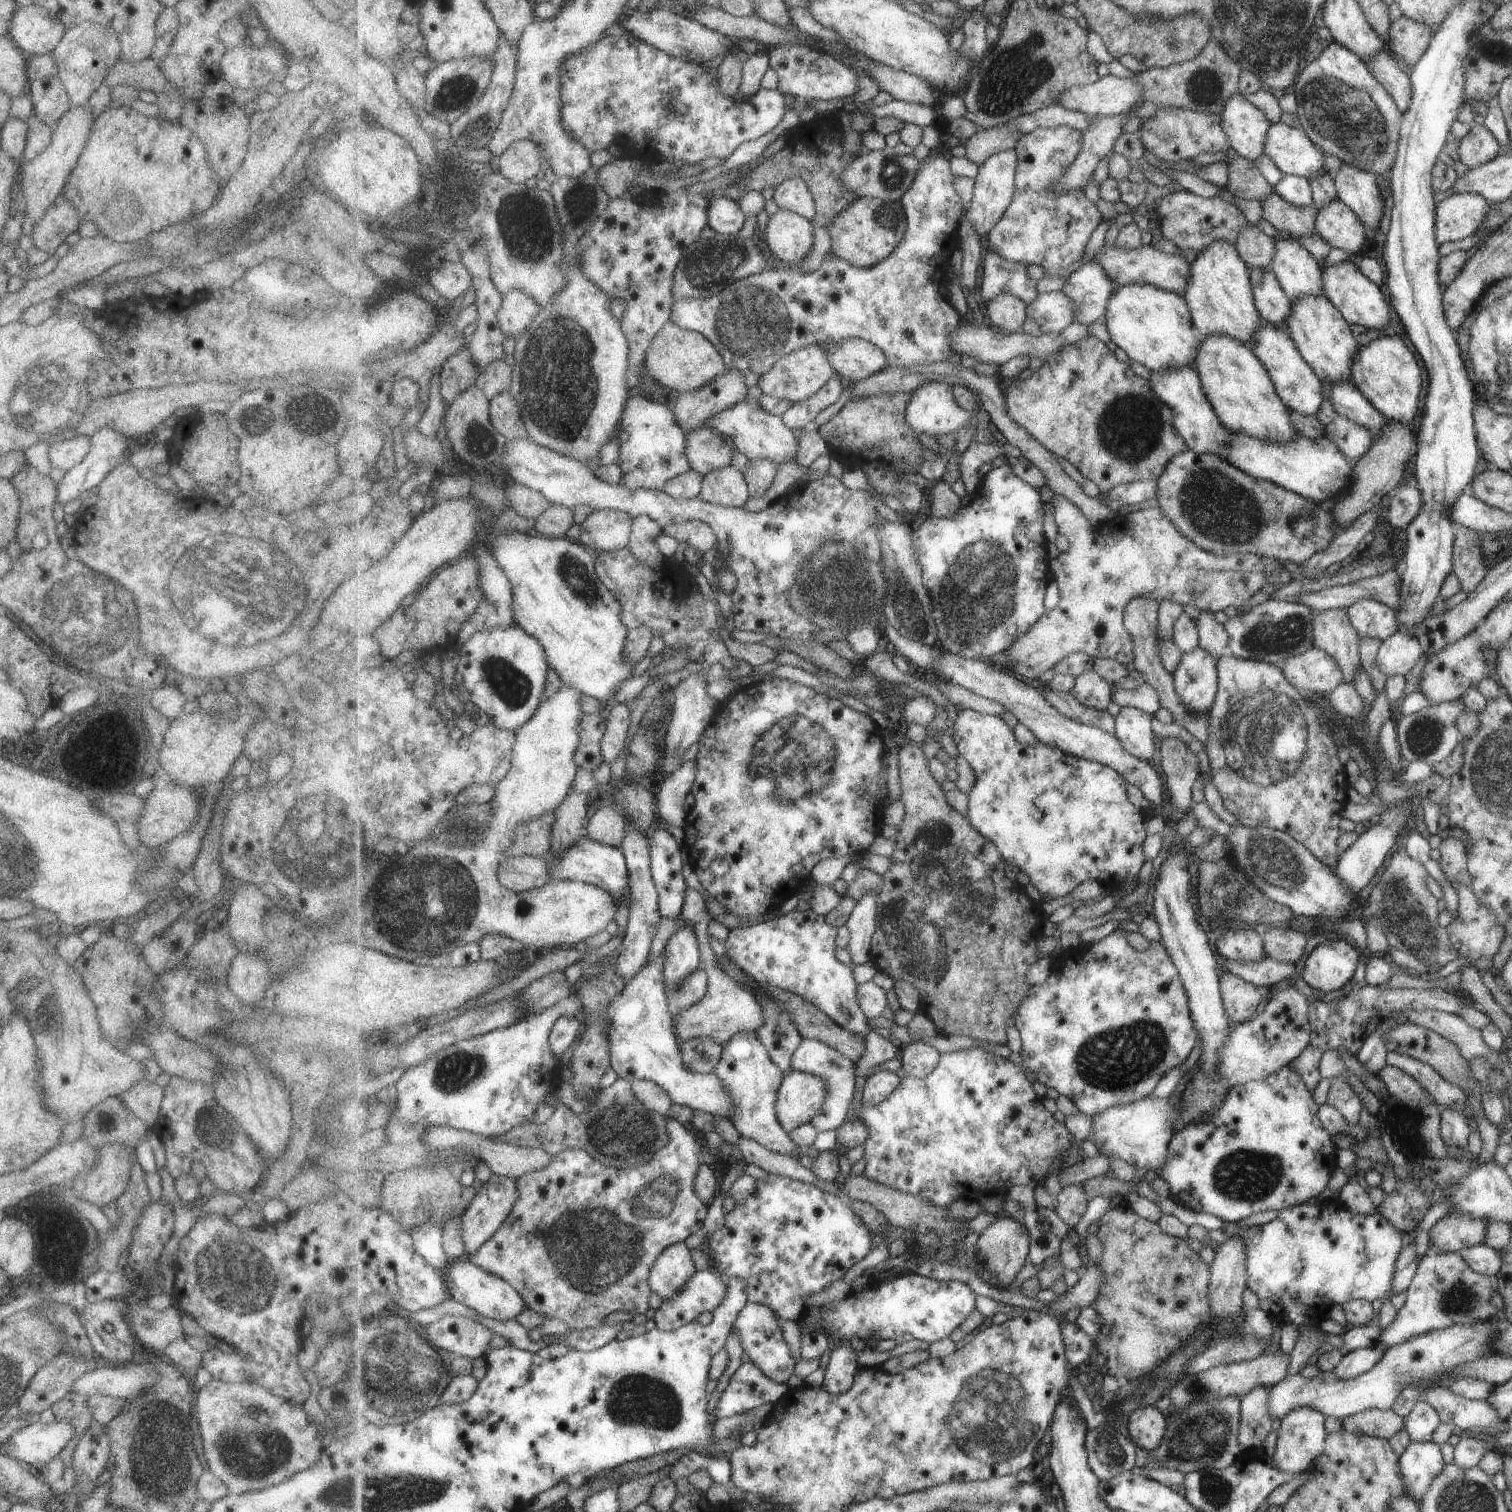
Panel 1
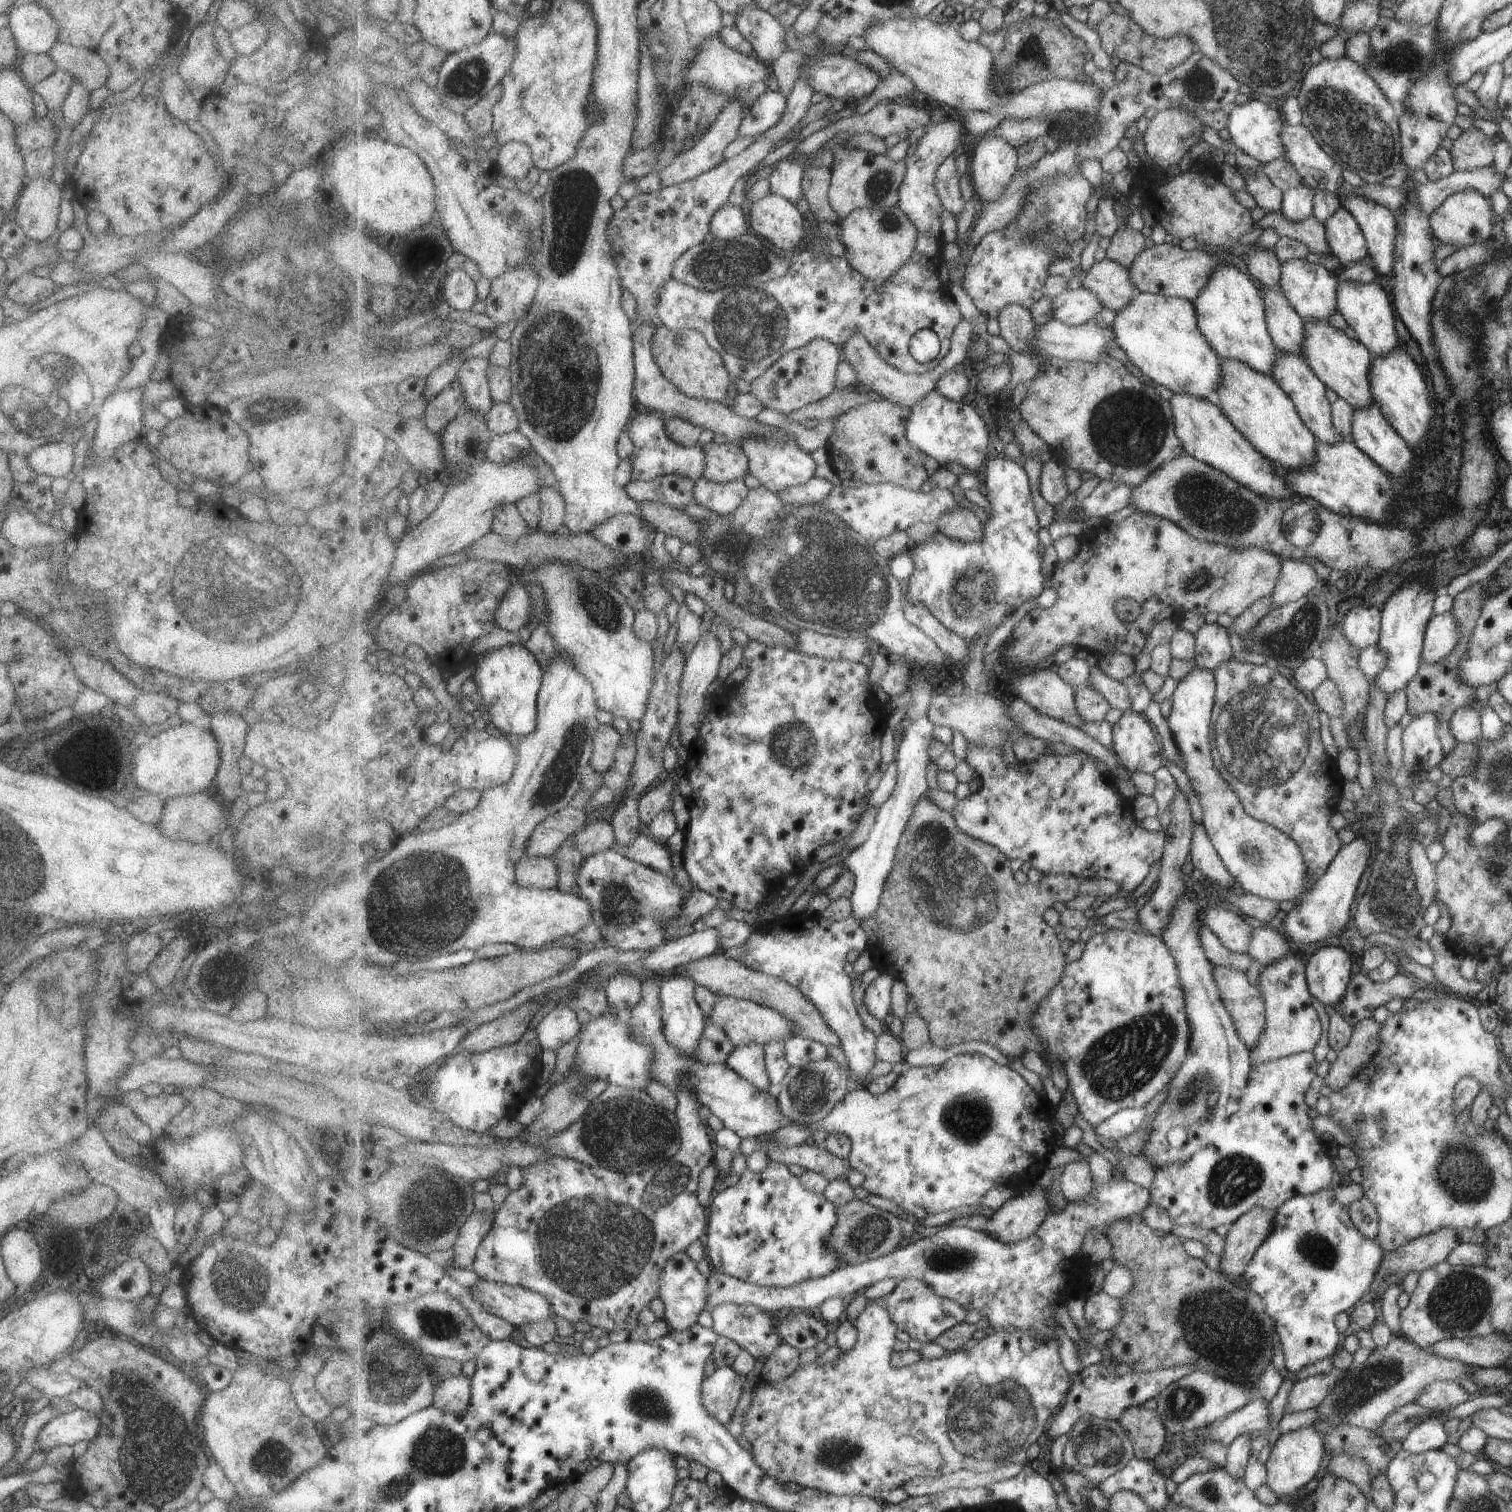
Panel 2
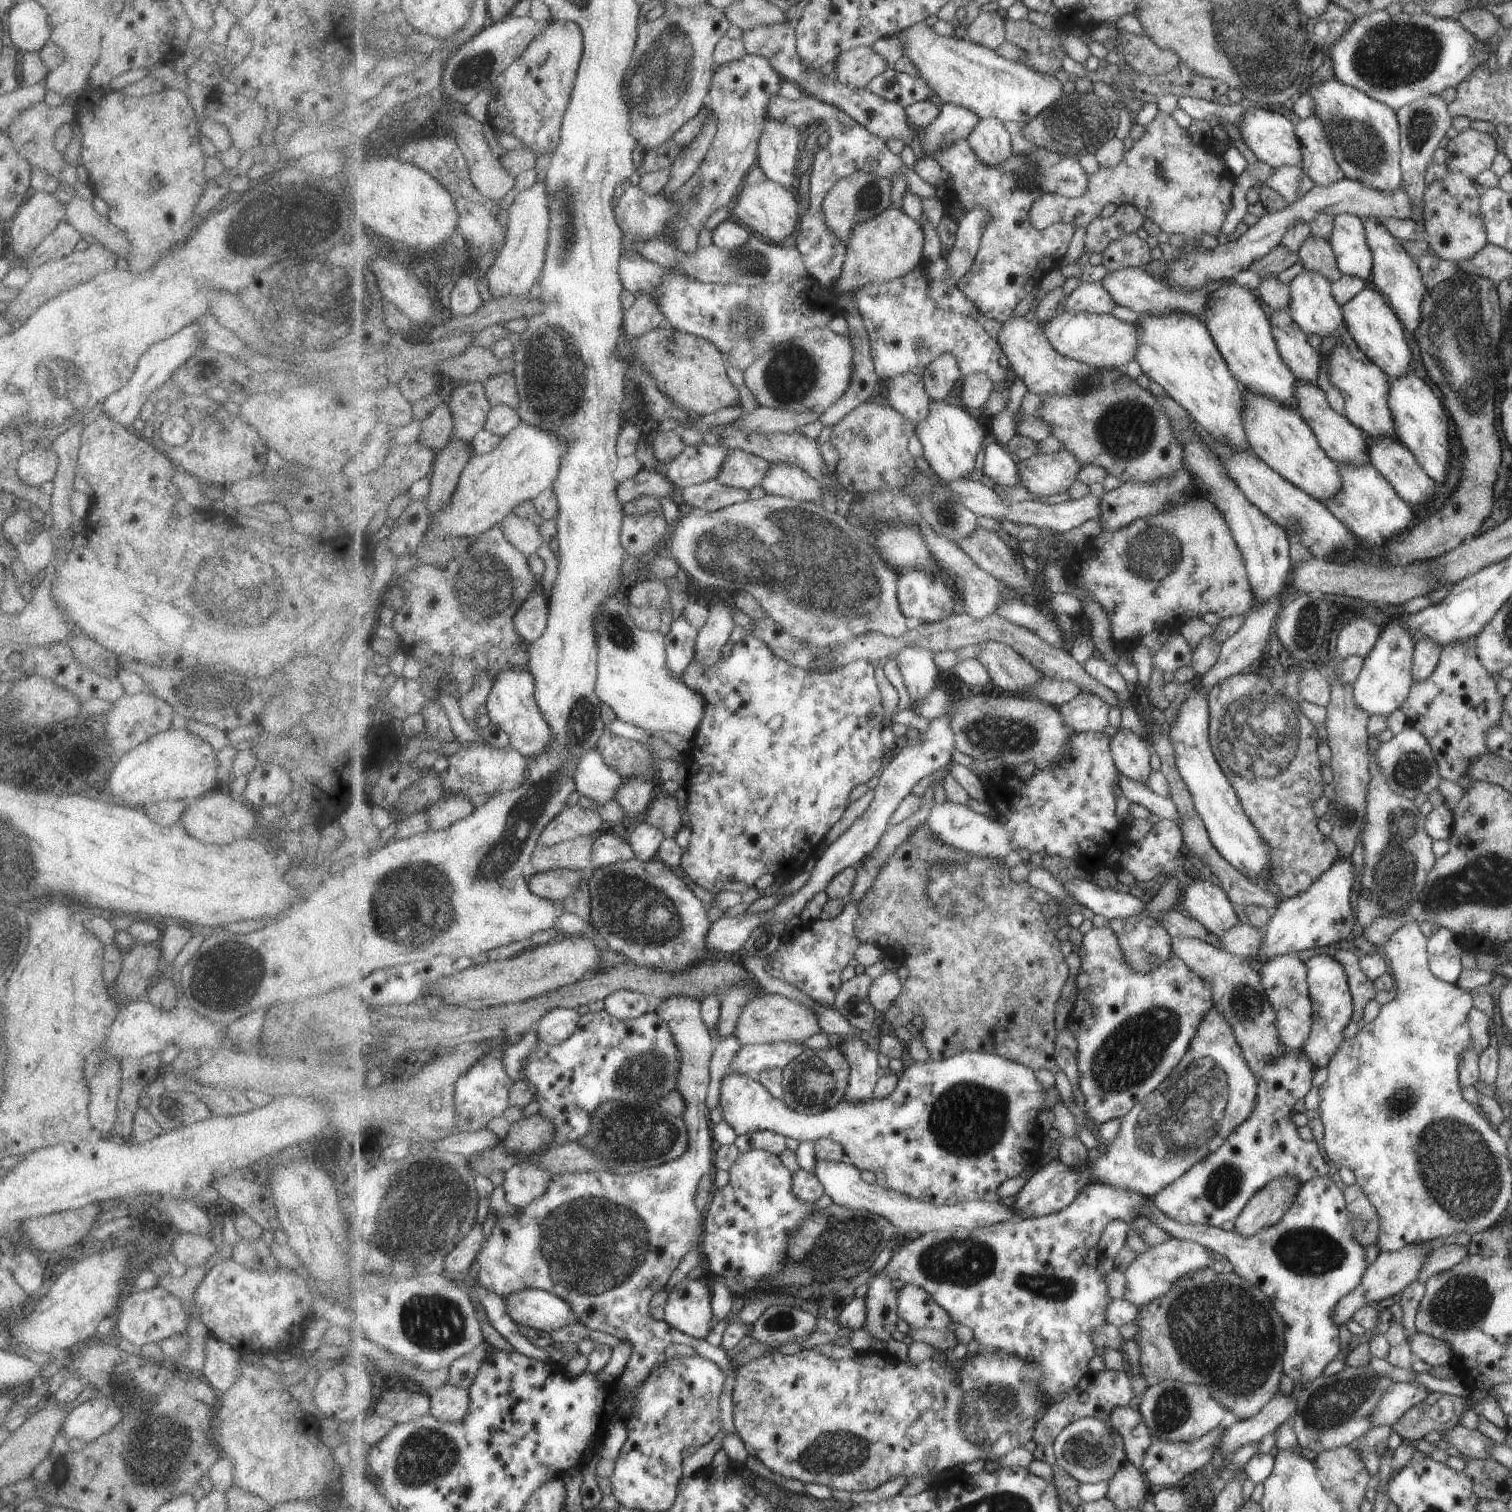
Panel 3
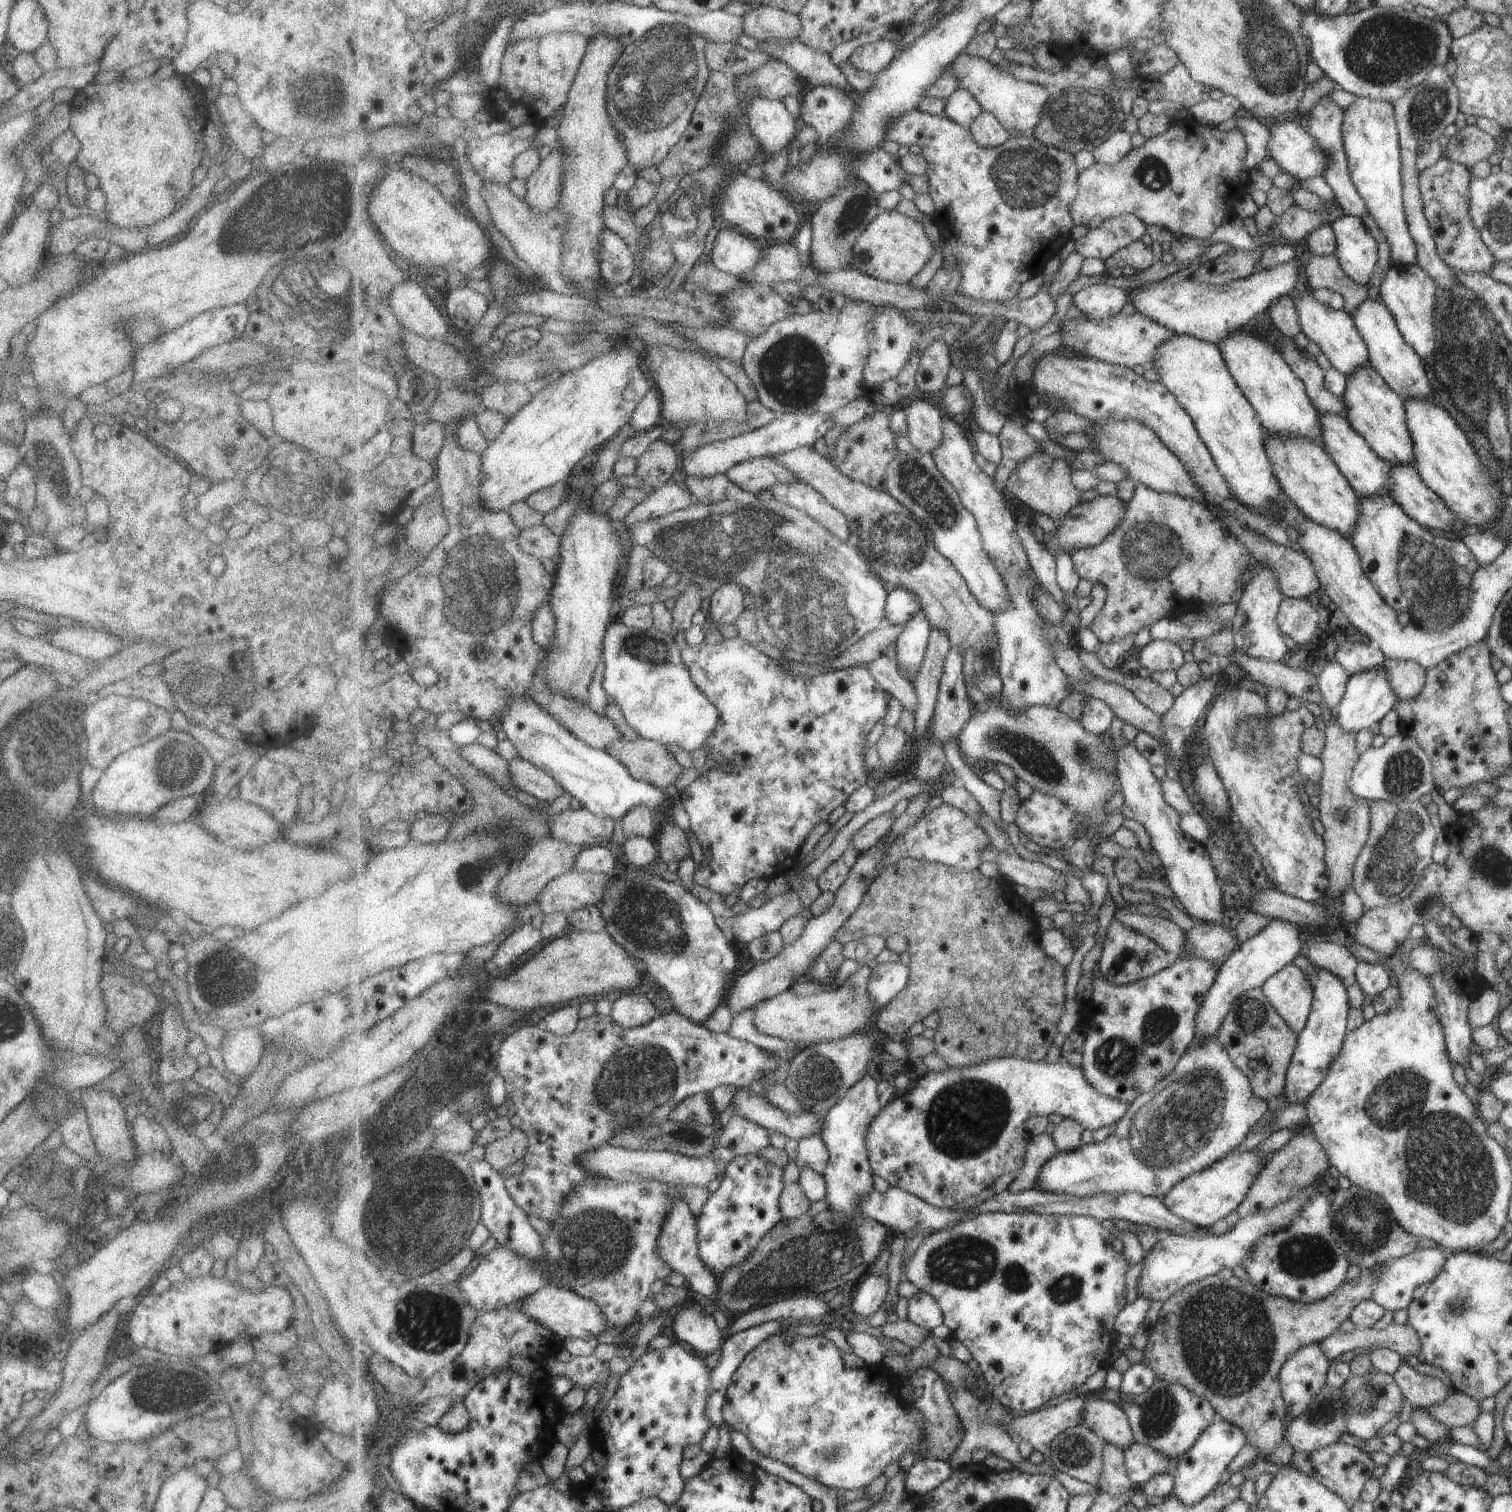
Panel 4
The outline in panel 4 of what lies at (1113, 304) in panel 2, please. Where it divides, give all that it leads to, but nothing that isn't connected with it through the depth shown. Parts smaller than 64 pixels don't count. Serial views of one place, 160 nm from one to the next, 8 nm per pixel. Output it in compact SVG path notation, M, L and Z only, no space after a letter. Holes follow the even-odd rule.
M1302 246L1299 255L1292 260L1224 285L1199 283L1192 278L1168 286L1160 283L1147 284L1131 290L1130 303L1133 303L1139 312L1158 320L1162 326L1172 329L1178 335L1194 336L1198 340L1219 345L1222 340L1226 340L1226 336L1265 314L1274 300L1278 300L1280 296L1295 294L1302 285L1299 267L1304 265L1307 255L1308 250Z

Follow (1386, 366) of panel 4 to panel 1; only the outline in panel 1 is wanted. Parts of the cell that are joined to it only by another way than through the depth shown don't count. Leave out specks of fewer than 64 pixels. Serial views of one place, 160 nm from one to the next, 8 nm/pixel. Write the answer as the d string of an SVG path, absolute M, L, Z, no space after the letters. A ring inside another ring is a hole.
M1344 261L1325 268L1325 291L1324 296L1328 298L1332 305L1336 305L1341 310L1342 317L1346 321L1364 326L1366 330L1383 329L1386 332L1386 322L1390 316L1390 306L1382 294L1382 290L1370 281L1356 265L1352 262Z

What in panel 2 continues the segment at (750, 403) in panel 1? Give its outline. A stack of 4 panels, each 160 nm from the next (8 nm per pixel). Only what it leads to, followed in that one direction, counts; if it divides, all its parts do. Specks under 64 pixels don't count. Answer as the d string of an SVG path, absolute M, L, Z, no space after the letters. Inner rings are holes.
M746 437L742 442L743 449L748 453L751 460L751 472L775 493L790 488L790 486L800 486L814 478L818 462L814 460L811 452L808 452L796 441L775 441L766 437Z

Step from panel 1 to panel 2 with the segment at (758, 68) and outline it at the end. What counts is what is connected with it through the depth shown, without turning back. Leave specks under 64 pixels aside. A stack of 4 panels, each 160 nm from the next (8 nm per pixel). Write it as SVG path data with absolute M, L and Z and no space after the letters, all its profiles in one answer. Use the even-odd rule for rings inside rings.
M736 97L731 98L724 109L724 112L720 114L719 119L713 124L710 132L701 140L699 145L690 152L679 154L670 166L660 172L662 186L671 187L672 185L695 179L701 174L716 168L718 165L722 165L724 158L726 158L728 146L730 146L736 138L740 138L740 129L747 112L748 110L745 107L744 101L741 101Z

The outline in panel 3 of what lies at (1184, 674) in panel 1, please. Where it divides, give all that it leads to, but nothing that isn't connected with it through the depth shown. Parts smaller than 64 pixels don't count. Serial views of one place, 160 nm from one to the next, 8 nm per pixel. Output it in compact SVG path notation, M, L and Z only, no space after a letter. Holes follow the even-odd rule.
M1194 687L1179 706L1175 723L1171 724L1171 738L1178 770L1193 798L1195 809L1204 821L1215 849L1243 875L1258 885L1272 886L1273 849L1258 832L1256 825L1245 813L1236 789L1218 765L1208 739L1208 697Z

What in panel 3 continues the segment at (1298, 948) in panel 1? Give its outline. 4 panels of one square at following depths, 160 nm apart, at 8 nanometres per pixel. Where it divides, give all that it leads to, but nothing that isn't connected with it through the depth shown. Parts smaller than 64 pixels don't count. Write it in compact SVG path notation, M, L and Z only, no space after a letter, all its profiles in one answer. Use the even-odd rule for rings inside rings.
M1238 923L1227 930L1219 939L1226 952L1252 961L1261 947L1262 931L1255 926Z

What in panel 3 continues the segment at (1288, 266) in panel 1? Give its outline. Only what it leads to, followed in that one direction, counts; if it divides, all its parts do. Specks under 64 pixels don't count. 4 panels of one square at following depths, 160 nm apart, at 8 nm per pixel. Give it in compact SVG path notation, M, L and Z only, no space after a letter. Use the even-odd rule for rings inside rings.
M1304 269L1289 283L1290 304L1287 310L1294 322L1308 334L1318 334L1325 337L1341 333L1345 326L1345 317L1341 305L1333 295L1333 283L1319 272Z

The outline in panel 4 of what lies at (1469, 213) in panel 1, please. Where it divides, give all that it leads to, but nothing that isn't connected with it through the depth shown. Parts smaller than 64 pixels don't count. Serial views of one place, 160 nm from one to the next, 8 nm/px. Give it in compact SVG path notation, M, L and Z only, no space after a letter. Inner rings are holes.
M1445 155L1418 174L1424 216L1440 258L1456 272L1490 276L1490 270L1496 264L1496 260L1493 253L1486 248L1485 242L1481 240L1481 231L1478 231L1469 215L1469 185L1472 181L1473 175L1470 169L1458 162L1453 162Z

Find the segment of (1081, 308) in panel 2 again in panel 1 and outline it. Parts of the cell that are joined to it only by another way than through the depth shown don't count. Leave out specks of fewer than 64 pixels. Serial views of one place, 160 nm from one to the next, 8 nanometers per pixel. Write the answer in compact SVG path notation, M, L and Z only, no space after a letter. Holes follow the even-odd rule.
M1063 291L1040 294L1038 300L1029 305L1029 312L1030 318L1038 320L1038 322L1040 322L1040 326L1044 328L1044 332L1062 332L1073 322L1078 320L1078 304L1076 304L1076 300L1074 300L1074 298L1070 298L1070 296Z

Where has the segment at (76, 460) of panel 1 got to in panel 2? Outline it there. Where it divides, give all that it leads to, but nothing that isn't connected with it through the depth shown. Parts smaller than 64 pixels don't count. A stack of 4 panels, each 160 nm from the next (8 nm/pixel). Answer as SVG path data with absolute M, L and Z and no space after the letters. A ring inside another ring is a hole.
M70 441L46 443L36 447L29 455L30 466L36 474L56 477L71 477L74 466L74 447Z

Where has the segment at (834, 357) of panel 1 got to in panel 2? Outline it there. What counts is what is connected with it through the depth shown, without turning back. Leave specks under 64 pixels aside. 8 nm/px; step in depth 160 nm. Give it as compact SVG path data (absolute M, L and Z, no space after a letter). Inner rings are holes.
M861 334L854 335L844 346L845 358L851 363L850 366L857 371L858 385L866 389L874 389L885 396L885 399L895 403L906 405L913 408L921 402L926 395L936 390L939 380L947 373L940 372L938 368L927 373L905 373L892 366L883 356L882 353Z

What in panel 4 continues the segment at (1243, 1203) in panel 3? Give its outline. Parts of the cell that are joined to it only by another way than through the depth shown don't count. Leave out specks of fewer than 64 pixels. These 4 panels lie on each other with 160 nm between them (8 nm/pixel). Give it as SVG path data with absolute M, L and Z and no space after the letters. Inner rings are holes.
M1234 1149L1224 1159L1212 1164L1205 1171L1198 1172L1174 1184L1174 1187L1162 1200L1174 1216L1192 1222L1198 1227L1212 1226L1237 1208L1248 1198L1250 1188L1266 1167L1266 1158L1258 1156L1256 1150Z

